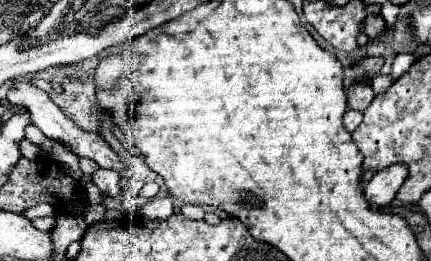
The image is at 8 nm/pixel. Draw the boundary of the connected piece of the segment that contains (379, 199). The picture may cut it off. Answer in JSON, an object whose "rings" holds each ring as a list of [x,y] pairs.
{"rings":[[[390,165],[382,171],[376,171],[368,185],[364,187],[364,199],[372,207],[388,205],[394,199],[394,193],[400,189],[406,175],[408,175],[406,165]]]}

